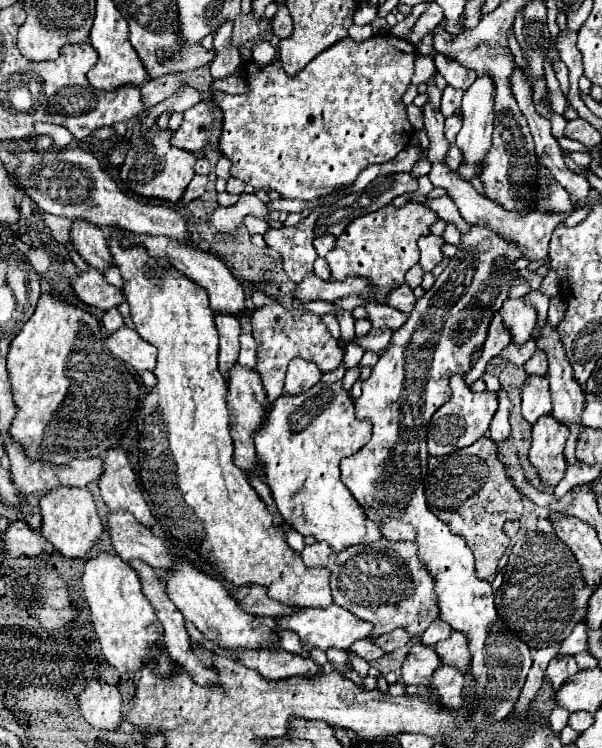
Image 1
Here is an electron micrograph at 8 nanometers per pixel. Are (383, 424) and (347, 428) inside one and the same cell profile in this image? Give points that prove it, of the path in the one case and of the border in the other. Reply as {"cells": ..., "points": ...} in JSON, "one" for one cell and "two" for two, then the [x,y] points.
{"cells":"two","points":[[355,401],[358,419],[370,419],[372,422],[372,436],[370,441],[359,451],[341,460],[340,471],[343,483]]}

